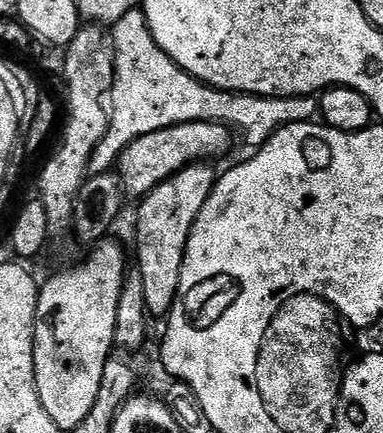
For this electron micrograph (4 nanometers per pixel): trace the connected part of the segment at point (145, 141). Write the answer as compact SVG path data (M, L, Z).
M189 122L164 128L160 132L148 132L124 148L118 157L116 173L121 181L123 191L134 200L141 200L151 194L164 180L168 180L185 166L201 163L203 160L214 160L230 150L231 127L221 122Z

